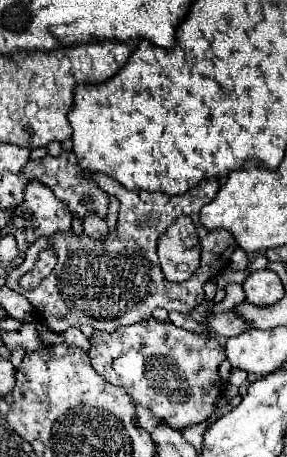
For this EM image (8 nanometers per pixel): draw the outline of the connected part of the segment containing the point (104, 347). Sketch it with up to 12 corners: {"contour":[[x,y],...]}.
{"contour":[[165,320],[95,330],[91,366],[175,430],[221,398],[217,348]]}

